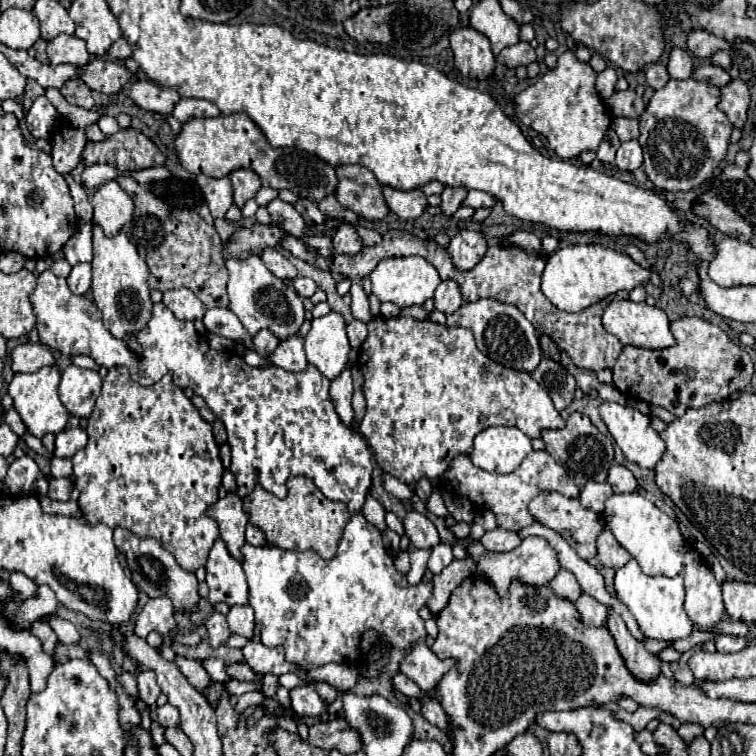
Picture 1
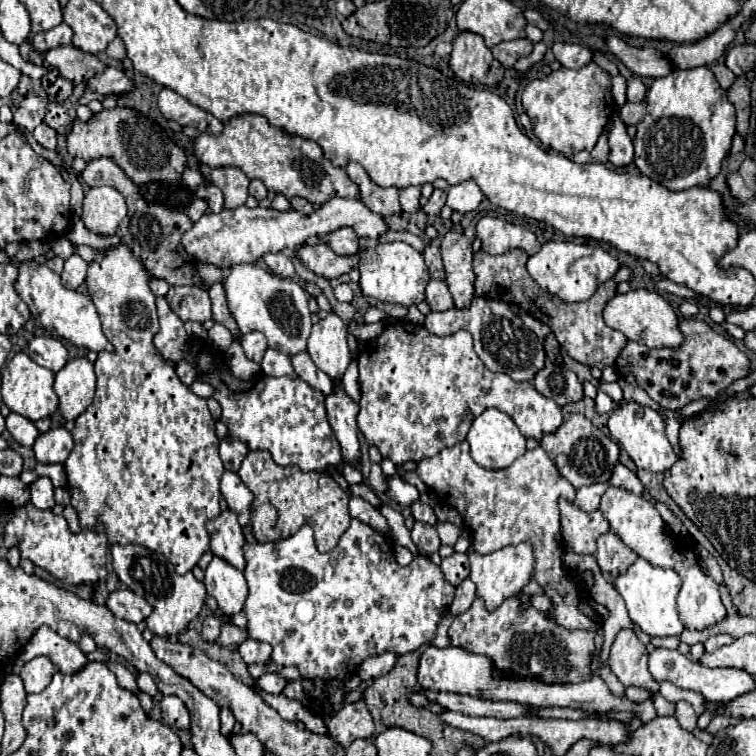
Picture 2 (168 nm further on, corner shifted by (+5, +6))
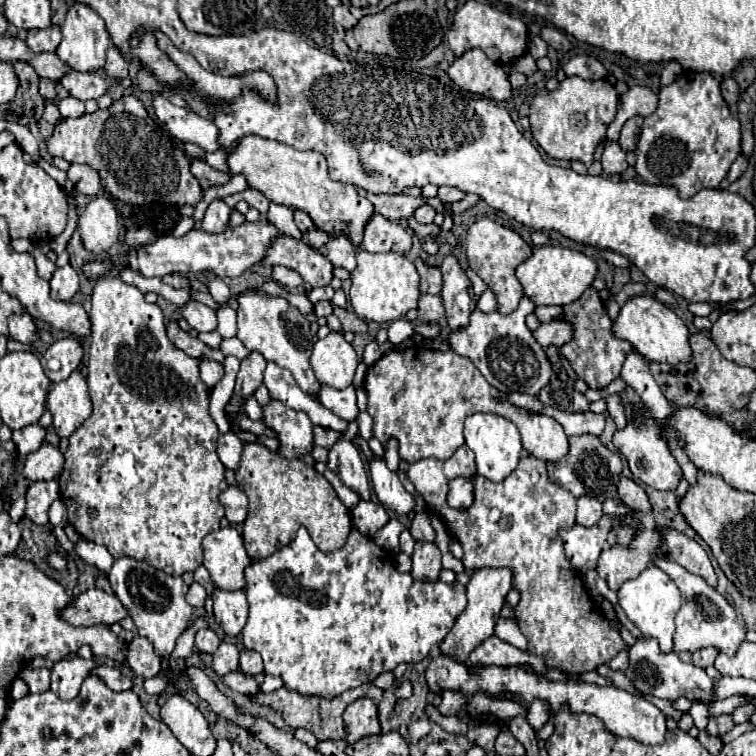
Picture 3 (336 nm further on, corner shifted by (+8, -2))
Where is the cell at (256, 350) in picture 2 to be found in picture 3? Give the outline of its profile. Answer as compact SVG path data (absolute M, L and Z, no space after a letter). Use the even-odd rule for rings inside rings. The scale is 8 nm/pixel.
M251 353L247 359L241 361L241 369L237 373L233 395L231 395L229 403L225 405L225 415L231 423L237 415L243 415L243 405L245 405L247 397L251 397L257 391L257 387L261 385L265 365L267 365L267 361L259 353Z

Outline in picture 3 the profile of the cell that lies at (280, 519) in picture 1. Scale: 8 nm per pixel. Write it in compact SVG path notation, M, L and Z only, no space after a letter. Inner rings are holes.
M255 441L255 443L245 443L241 463L239 463L239 469L235 471L235 475L239 481L237 487L241 491L245 491L245 495L249 497L249 513L247 513L247 519L243 521L243 543L253 561L261 561L261 559L273 555L281 545L285 547L287 543L291 543L295 539L295 531L301 525L307 527L311 539L315 541L315 545L321 551L335 551L345 545L347 535L351 531L351 511L341 503L341 499L337 497L331 483L305 461L285 459L283 455L273 453L269 447Z

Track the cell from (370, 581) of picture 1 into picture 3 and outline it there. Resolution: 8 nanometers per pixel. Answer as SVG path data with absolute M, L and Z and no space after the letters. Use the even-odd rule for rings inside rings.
M299 527L297 537L289 545L285 545L283 549L279 549L277 553L273 553L271 557L267 557L263 561L253 561L247 567L247 571L245 571L245 579L247 579L245 593L247 593L247 601L249 601L249 619L247 619L247 625L245 625L243 633L241 633L245 649L257 651L263 657L263 661L265 661L265 673L281 677L289 691L299 693L303 697L317 695L317 697L333 699L333 697L341 695L347 689L359 687L365 681L373 681L383 671L393 671L399 663L417 663L417 661L421 661L425 655L429 655L433 645L437 645L437 643L441 643L445 639L445 635L451 631L455 619L461 615L461 611L465 609L465 603L467 603L465 585L461 585L461 583L451 583L449 585L449 583L443 583L443 581L435 581L435 583L431 583L431 581L415 581L409 573L395 571L393 555L387 553L385 549L381 549L371 537L361 535L357 529L351 531L347 543L341 549L323 553L313 543L313 539L309 537L307 529Z

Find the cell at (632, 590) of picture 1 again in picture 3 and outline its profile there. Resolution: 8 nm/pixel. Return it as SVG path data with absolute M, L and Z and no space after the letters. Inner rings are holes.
M647 567L641 571L639 577L629 579L623 583L623 587L617 591L617 599L621 609L625 611L627 619L639 627L639 631L647 637L655 637L659 641L659 647L663 653L673 651L673 633L675 633L675 613L681 607L681 593L677 585L659 569L659 567Z

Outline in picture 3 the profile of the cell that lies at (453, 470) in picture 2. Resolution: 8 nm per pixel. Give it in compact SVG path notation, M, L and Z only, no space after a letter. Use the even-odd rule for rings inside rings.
M461 445L447 461L429 457L411 463L407 479L447 521L453 539L463 547L461 561L465 569L507 567L513 571L511 587L521 593L517 607L513 607L513 615L521 633L529 639L529 653L569 673L593 671L597 665L609 663L625 649L625 643L619 631L595 609L595 601L587 593L583 579L579 579L581 575L567 561L559 539L561 529L571 529L575 525L575 497L549 481L545 461L527 455L501 483L493 483L479 475L475 481L473 505L465 511L451 509L445 503L449 479L475 473L473 451Z

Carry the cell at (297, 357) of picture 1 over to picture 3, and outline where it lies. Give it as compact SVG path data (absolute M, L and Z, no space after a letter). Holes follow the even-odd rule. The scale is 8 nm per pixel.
M321 387L319 403L345 421L355 421L357 415L359 415L355 387L347 387L343 391L335 391L331 387Z

